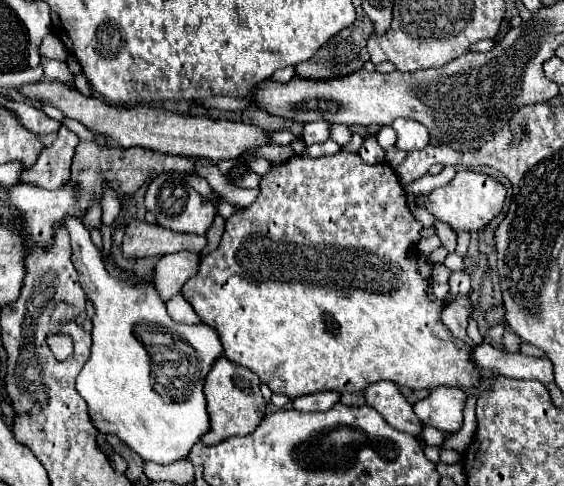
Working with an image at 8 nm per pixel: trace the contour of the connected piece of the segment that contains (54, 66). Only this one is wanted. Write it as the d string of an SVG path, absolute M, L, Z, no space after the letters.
M40 56L40 62L42 62L42 68L44 68L44 76L48 80L56 80L64 86L70 86L74 76L70 74L70 68L66 62L60 62L60 60L50 60L50 58L44 58Z

